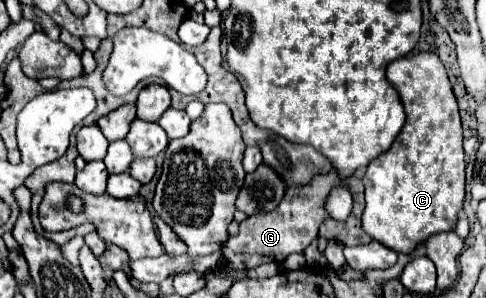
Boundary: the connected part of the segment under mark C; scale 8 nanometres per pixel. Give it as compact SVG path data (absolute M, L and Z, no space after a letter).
M414 53L404 59L396 59L386 67L388 81L396 87L402 105L406 109L406 123L388 151L384 151L376 161L366 167L364 187L366 187L366 207L362 215L364 231L396 253L414 253L430 235L454 231L458 223L458 213L464 207L464 177L466 161L462 149L462 123L458 115L456 97L448 81L446 69L436 53Z

